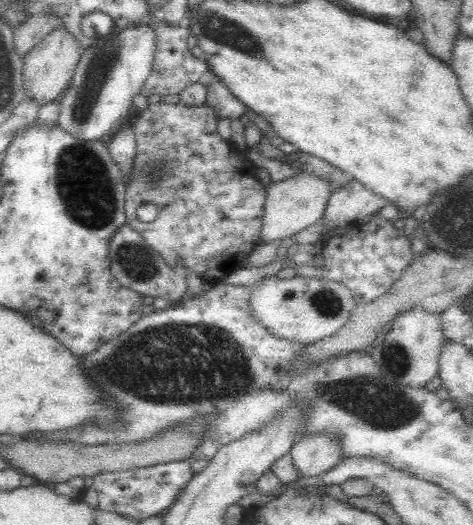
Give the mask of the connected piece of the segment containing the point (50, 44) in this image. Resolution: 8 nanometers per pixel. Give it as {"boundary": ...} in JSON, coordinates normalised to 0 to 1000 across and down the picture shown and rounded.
{"boundary":[[[135,48],[112,53],[91,76],[76,84],[53,107],[47,122],[49,160],[55,187],[68,187],[82,204],[106,192],[121,192],[146,168],[150,149],[169,114],[173,90]]]}

